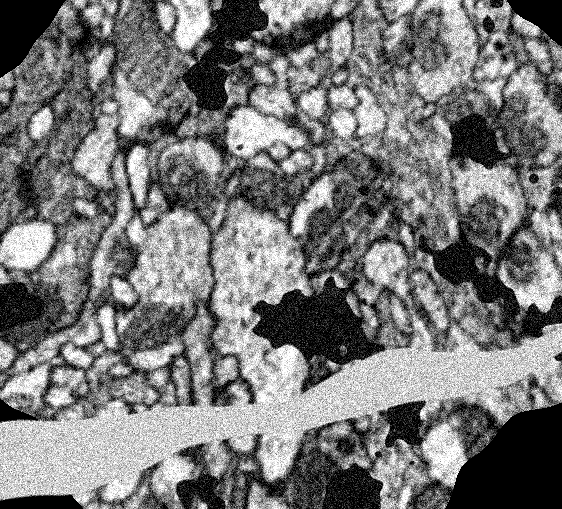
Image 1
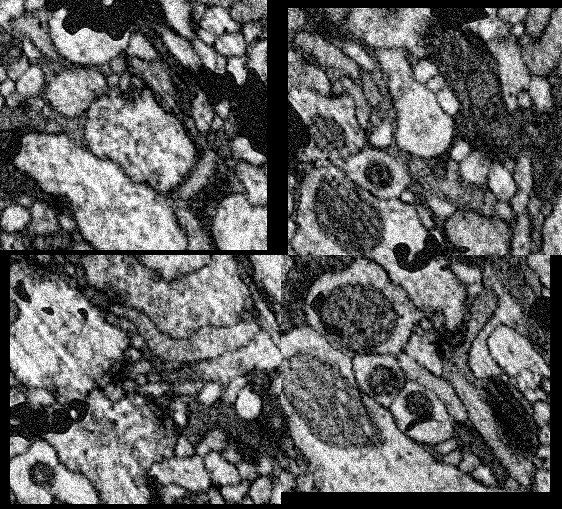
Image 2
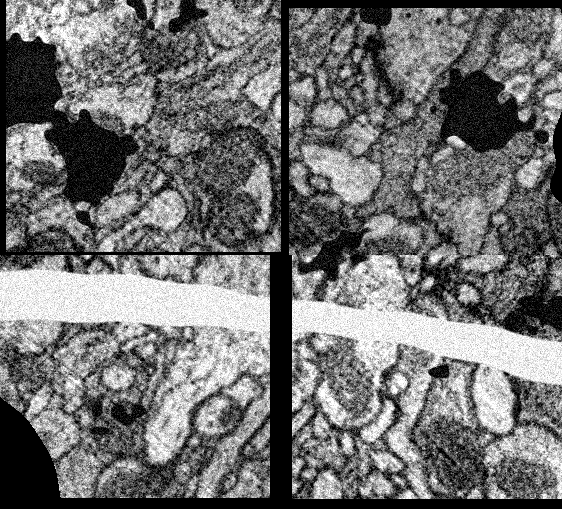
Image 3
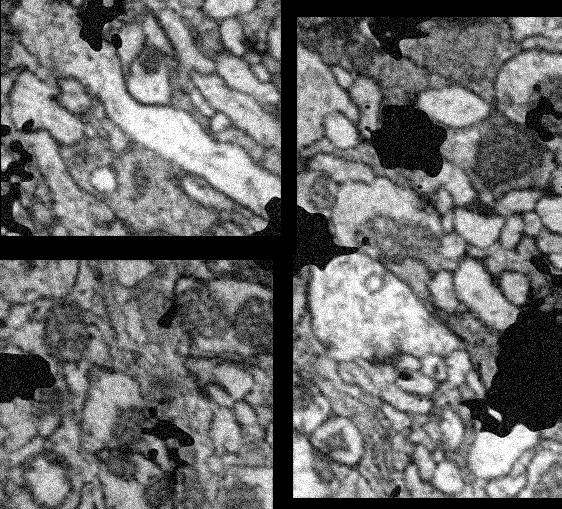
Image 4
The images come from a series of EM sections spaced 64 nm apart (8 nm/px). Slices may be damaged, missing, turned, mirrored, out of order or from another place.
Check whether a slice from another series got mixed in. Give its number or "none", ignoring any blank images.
2

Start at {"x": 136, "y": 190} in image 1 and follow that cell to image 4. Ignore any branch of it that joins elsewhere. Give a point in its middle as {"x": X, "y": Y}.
{"x": 338, "y": 128}

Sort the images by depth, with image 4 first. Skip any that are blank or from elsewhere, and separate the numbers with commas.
4, 3, 1

